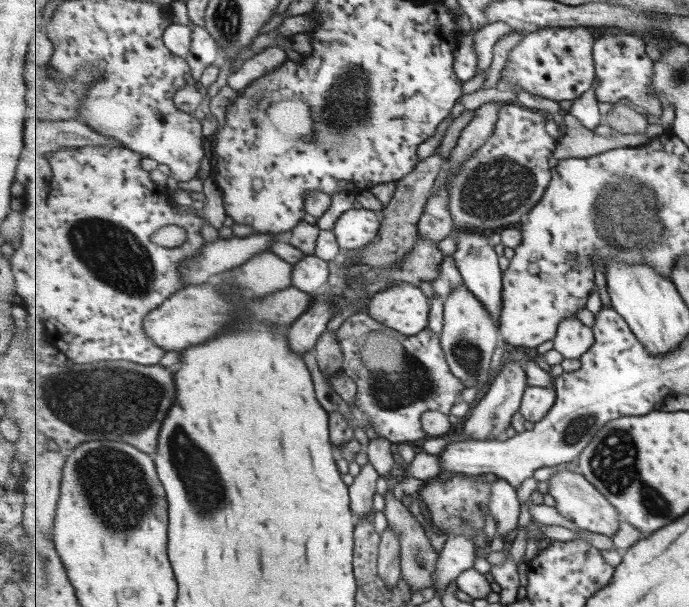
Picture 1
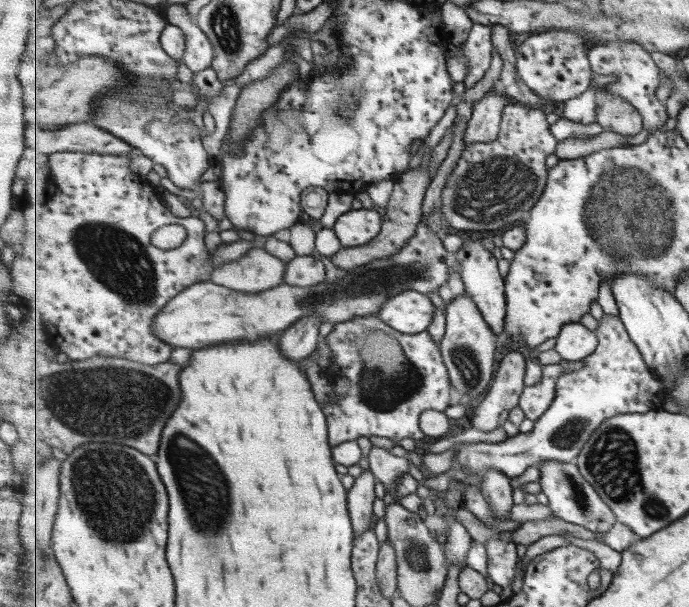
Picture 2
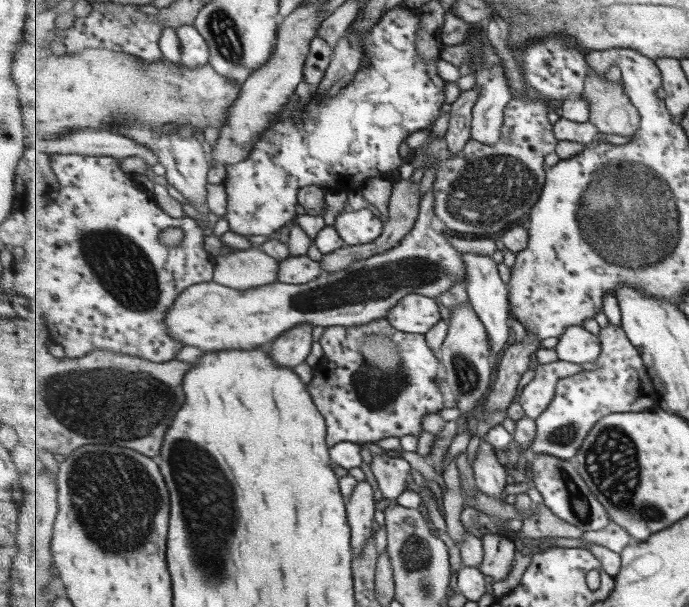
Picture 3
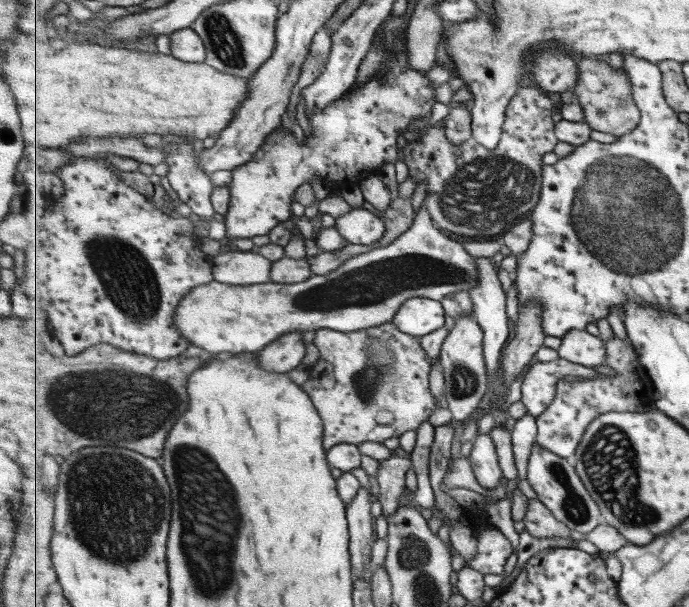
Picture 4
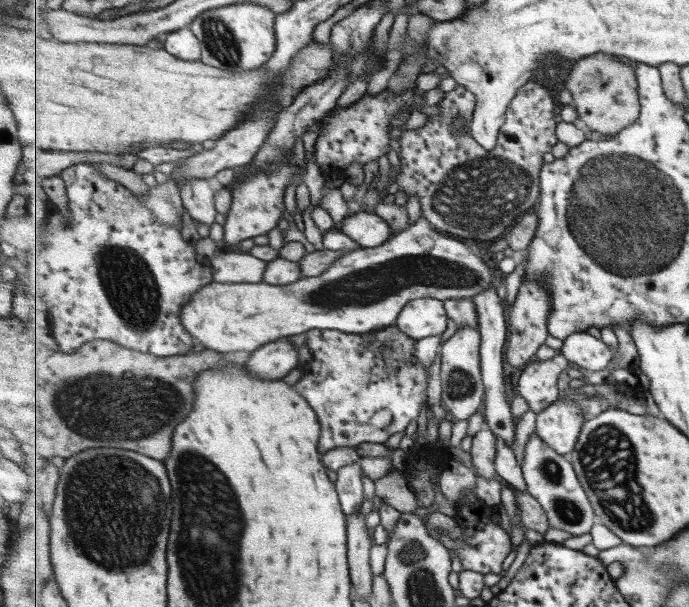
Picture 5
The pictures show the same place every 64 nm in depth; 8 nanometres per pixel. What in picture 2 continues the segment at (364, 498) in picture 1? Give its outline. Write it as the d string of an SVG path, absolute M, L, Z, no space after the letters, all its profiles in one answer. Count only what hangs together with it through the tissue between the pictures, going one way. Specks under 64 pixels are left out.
M365 470L356 478L351 490L348 490L349 512L351 522L355 528L355 540L359 534L363 534L369 528L375 528L375 514L373 514L373 502L375 496L375 474L371 470Z

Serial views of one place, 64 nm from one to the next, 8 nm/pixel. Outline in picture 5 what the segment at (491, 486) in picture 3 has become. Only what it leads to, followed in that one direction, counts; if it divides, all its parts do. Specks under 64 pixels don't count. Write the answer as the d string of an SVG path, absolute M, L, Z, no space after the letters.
M484 428L472 437L472 463L477 475L488 480L495 476L496 434L489 428Z

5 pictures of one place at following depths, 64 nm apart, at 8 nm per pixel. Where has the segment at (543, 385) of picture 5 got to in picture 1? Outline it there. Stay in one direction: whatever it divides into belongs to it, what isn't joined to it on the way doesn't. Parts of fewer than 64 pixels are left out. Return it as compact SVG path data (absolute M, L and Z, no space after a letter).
M560 365L550 366L550 368L548 375L553 381L554 389L531 386L525 392L520 412L528 421L542 421L556 404L555 380L562 376L563 369Z

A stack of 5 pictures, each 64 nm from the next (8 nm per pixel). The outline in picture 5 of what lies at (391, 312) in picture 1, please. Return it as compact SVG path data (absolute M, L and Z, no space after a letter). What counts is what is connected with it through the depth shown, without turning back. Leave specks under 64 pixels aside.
M418 298L405 305L396 326L405 335L419 341L442 335L450 317L445 303L436 298Z

